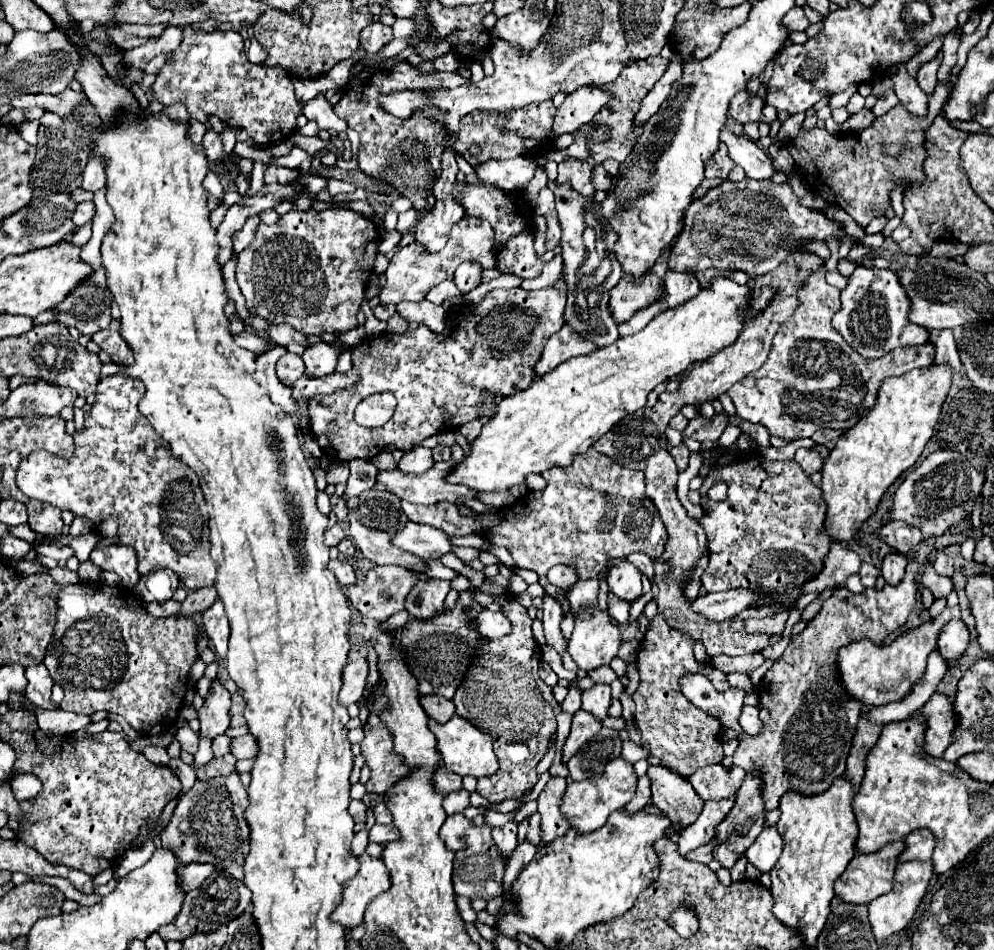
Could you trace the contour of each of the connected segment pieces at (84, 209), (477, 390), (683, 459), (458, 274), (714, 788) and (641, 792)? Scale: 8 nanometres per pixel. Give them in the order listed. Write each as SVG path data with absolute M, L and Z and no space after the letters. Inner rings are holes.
M91 201L79 203L77 209L75 209L75 213L73 213L73 223L75 223L75 227L81 227L81 225L85 225L87 221L91 221L93 215L95 215L95 205L93 205Z
M517 287L517 289L495 289L495 291L491 291L491 293L483 299L483 303L481 303L479 307L463 305L463 307L459 307L459 309L449 311L449 313L447 313L447 327L445 327L443 333L433 333L433 331L429 331L425 325L419 325L415 331L407 331L407 333L403 333L403 335L383 333L383 335L379 335L379 337L375 337L375 339L365 339L365 341L361 341L361 343L359 343L357 347L353 347L353 351L351 351L353 369L357 369L357 373L361 373L361 381L357 381L357 385L355 385L353 389L337 389L335 393L331 393L331 395L327 395L327 397L315 397L315 399L309 401L311 433L313 433L313 437L317 439L319 447L323 449L323 453L325 453L329 459L333 459L333 461L373 459L376 455L379 455L381 449L383 449L385 445L389 445L389 443L397 445L397 447L403 449L403 451L409 451L409 449L413 449L415 443L419 443L419 441L423 441L423 439L427 439L427 437L431 437L431 435L437 435L437 433L441 433L441 431L455 431L455 429L459 429L463 423L473 421L473 419L483 417L483 415L491 417L491 415L495 413L495 409L497 409L497 397L509 397L509 395L513 395L513 393L517 393L517 391L527 389L527 387L535 381L537 375L533 373L533 367L535 367L535 363L539 361L539 357L541 357L541 353L543 353L543 347L545 347L547 339L549 339L553 333L557 333L557 331L563 327L563 323L565 323L565 319L563 319L563 313L565 313L565 297L567 297L567 295L565 295L565 289L563 289L563 297L559 295L559 291L557 291L557 295L555 295L555 291L549 291L549 289L547 289L547 291L545 291L545 289L541 289L541 291L523 291L523 289L519 289L519 287ZM381 391L387 391L395 395L395 399L397 399L395 415L387 421L387 425L383 425L379 428L368 429L355 425L353 411L355 411L355 407L359 405L359 401L361 401L363 397L367 397L367 395L381 393ZM483 391L489 391L489 397L481 403L481 393L483 393Z
M681 443L679 447L669 445L669 453L671 453L671 457L675 459L677 469L679 469L679 471L685 471L685 469L687 469L687 465L689 465L689 451L687 451L685 443Z
M463 265L455 271L455 285L461 293L469 293L471 289L475 289L477 285L481 285L481 265Z
M707 765L705 769L697 769L697 773L689 775L687 781L703 801L721 801L737 793L745 775L747 773L741 767Z
M643 775L643 777L639 777L639 785L637 785L635 797L625 805L625 809L629 813L635 813L635 811L643 809L649 801L651 801L651 781L649 781L647 775Z

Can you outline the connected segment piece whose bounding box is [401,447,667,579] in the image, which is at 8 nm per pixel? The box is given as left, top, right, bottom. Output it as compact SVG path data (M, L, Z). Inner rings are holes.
M591 447L585 453L579 453L573 459L573 465L559 469L553 467L543 473L543 479L547 485L539 491L529 491L525 497L519 497L507 507L493 509L489 513L481 513L475 517L463 517L459 509L453 503L437 503L437 505L413 505L409 501L401 501L403 511L409 521L413 523L425 523L433 525L437 529L443 529L447 535L481 535L491 545L507 547L511 557L521 569L535 571L537 575L547 575L547 571L555 565L569 565L579 571L579 579L593 579L603 569L607 559L627 557L629 553L641 551L649 555L651 559L657 559L663 555L665 543L667 543L667 531L659 517L657 507L653 501L645 495L645 477L641 471L631 471L627 467L617 465L607 455L595 451Z

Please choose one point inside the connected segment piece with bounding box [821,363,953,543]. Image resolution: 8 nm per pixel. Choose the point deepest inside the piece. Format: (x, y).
(887, 441)

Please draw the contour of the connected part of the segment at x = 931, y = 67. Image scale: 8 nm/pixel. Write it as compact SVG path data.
M939 51L939 55L933 59L933 61L929 61L929 63L925 63L923 67L921 67L921 71L917 73L917 83L919 83L919 87L923 89L923 93L933 93L933 89L935 89L935 85L937 85L937 69L939 69L939 65L941 65L941 59L943 59L943 51Z

